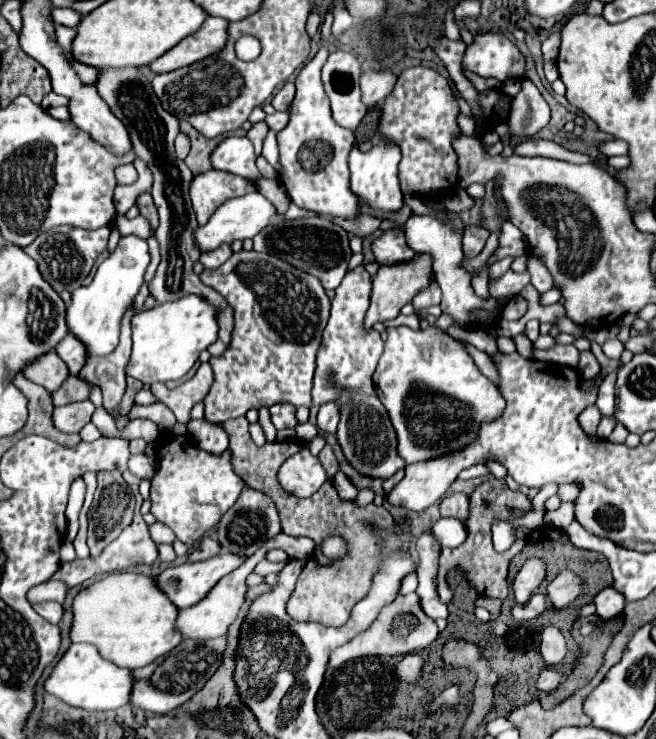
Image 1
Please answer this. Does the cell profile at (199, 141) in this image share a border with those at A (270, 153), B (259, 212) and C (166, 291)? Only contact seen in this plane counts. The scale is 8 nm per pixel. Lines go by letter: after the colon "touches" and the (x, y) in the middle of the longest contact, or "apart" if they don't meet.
A: apart
B: apart
C: touches (189, 168)

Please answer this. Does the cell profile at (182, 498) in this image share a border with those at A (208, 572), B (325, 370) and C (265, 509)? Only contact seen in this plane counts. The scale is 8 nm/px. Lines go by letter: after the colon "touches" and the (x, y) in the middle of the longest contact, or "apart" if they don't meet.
A: apart
B: apart
C: touches (229, 508)

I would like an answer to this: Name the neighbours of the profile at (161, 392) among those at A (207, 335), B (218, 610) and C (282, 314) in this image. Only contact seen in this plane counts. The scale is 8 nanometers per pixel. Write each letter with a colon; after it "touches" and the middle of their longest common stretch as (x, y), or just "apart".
A: touches (156, 382)
B: apart
C: touches (212, 380)

